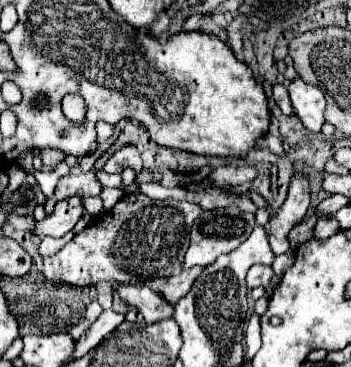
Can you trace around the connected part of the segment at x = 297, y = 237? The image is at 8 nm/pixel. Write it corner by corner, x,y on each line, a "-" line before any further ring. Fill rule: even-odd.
310,215
304,223
300,223
300,225
292,227
292,231
290,231
288,239
290,239
290,243
292,243
292,247
294,247
294,249
296,249
300,243
304,243
306,239
310,239
310,237
312,237
312,229
314,229
316,219
318,219
316,215

